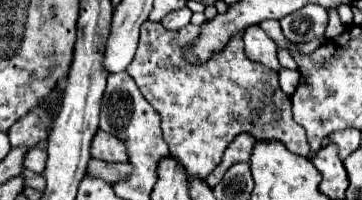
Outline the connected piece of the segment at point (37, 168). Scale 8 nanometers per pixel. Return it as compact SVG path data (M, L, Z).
M33 148L25 156L23 166L29 170L41 174L45 169L47 153L40 148Z

